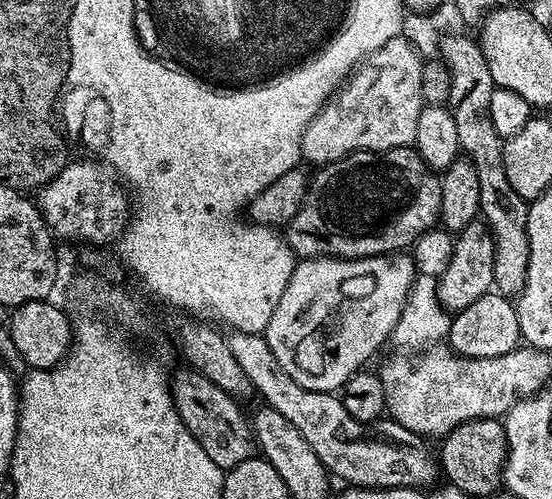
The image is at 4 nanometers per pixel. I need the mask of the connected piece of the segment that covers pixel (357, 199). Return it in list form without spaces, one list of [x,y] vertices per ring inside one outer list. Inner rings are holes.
[[[399,147],[398,149],[390,149],[379,153],[375,151],[355,151],[353,155],[342,157],[333,163],[323,164],[317,171],[320,172],[311,176],[308,192],[298,209],[298,213],[286,224],[286,238],[292,254],[297,257],[317,259],[320,255],[333,255],[335,259],[361,259],[362,257],[372,257],[374,255],[391,255],[411,248],[417,237],[437,226],[440,217],[440,202],[442,201],[440,175],[432,168],[427,167],[420,154],[412,147]]]

